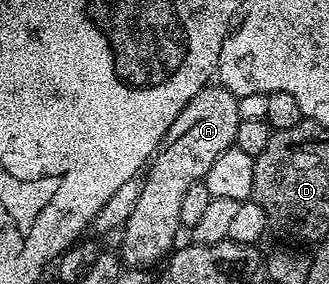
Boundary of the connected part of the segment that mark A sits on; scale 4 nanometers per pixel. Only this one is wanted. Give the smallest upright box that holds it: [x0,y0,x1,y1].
[118,84,239,267]

